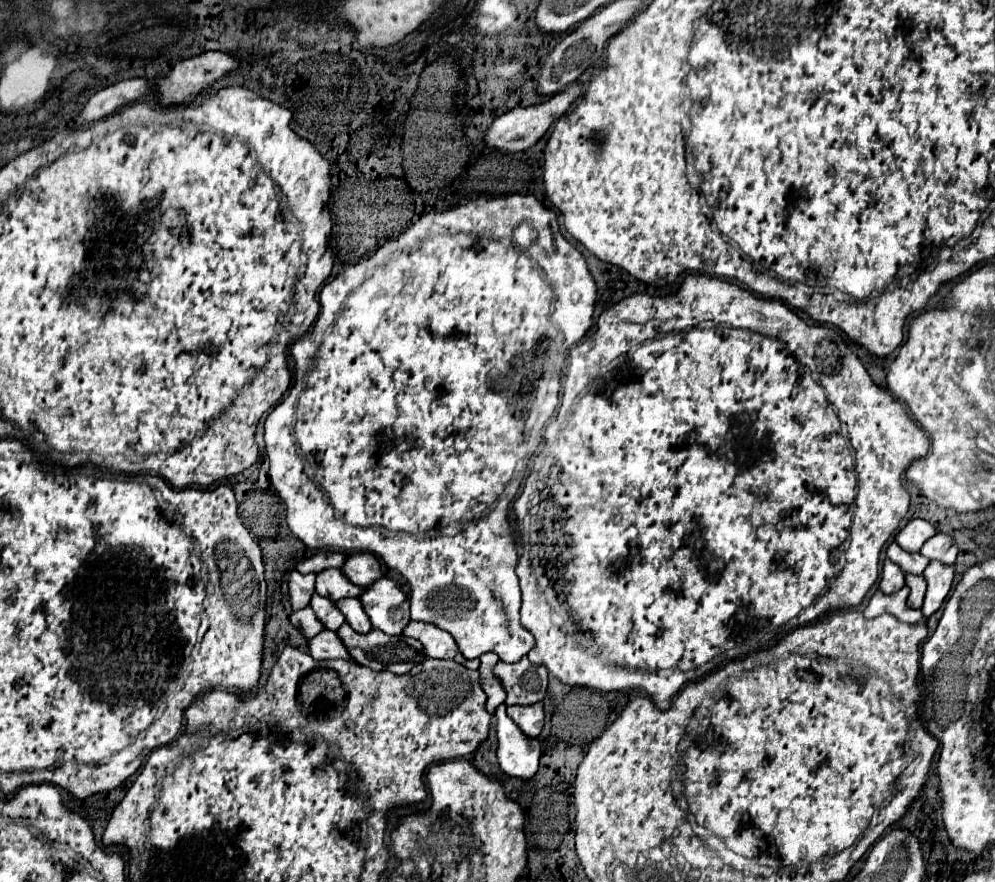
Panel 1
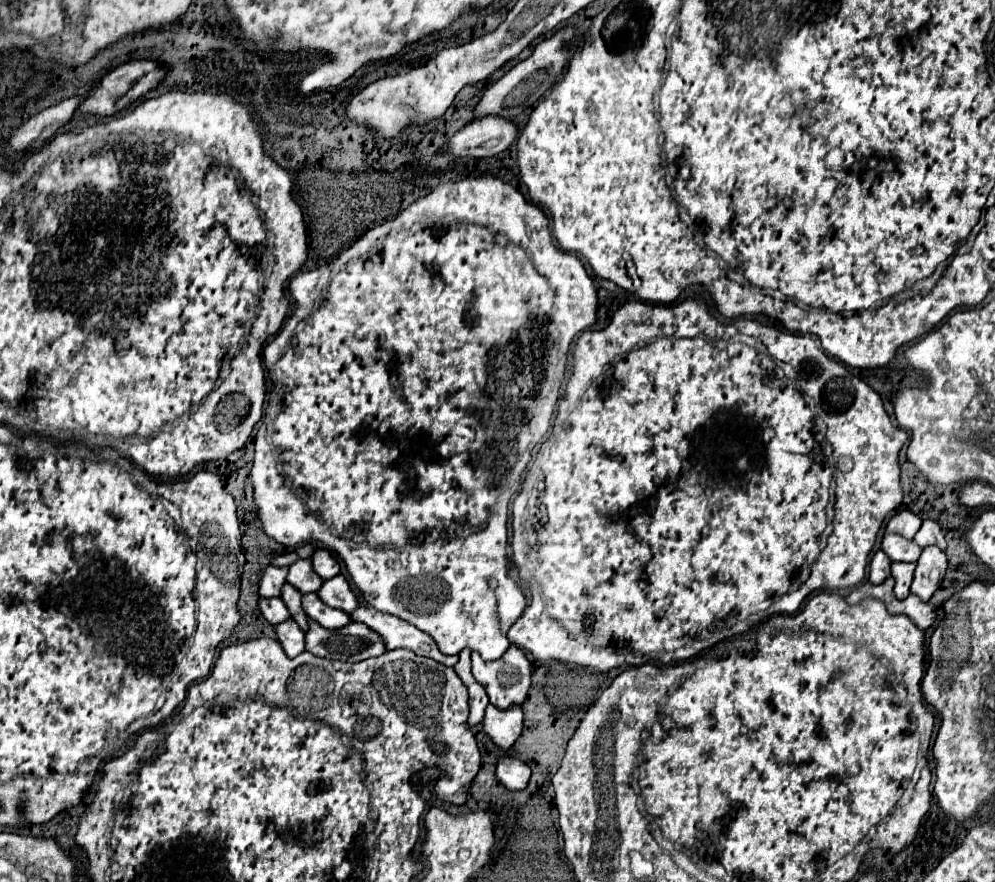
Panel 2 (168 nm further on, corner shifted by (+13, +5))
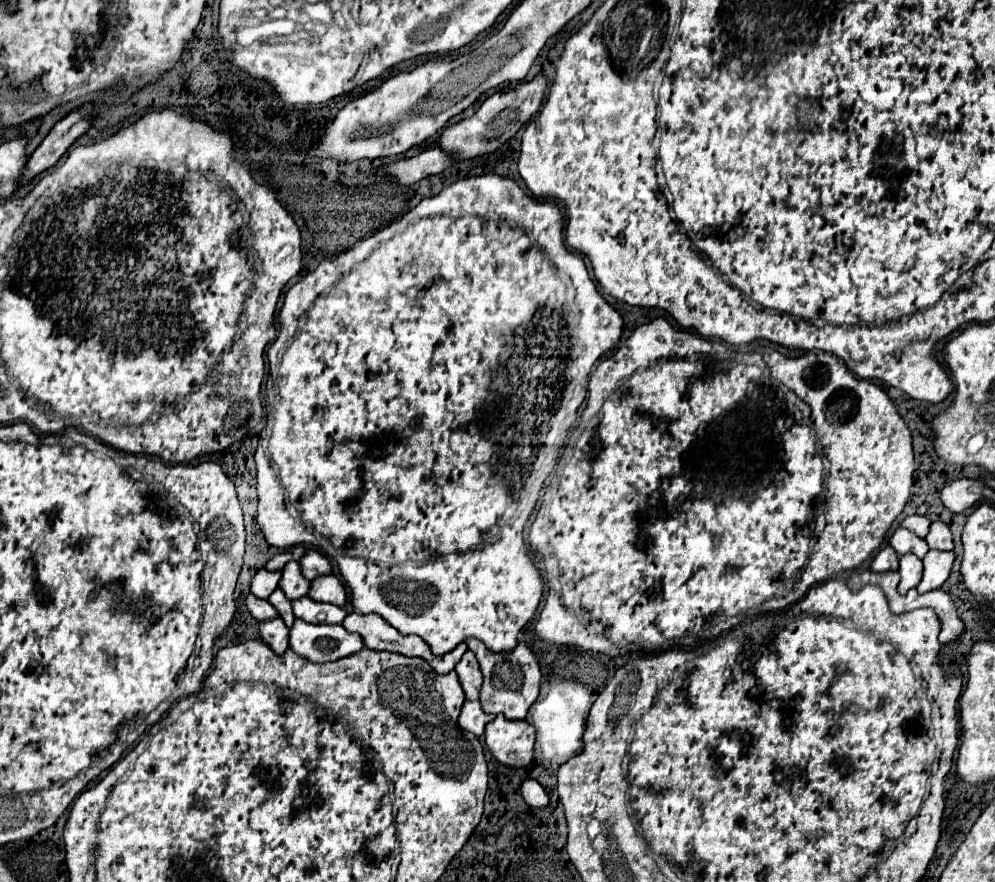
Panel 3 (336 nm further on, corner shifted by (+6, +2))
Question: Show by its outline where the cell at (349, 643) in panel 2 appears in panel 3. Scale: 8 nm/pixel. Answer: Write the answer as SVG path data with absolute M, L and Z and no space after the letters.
M295 619L289 643L293 651L313 663L337 661L365 649L359 633L349 633L343 625L313 625L301 619Z

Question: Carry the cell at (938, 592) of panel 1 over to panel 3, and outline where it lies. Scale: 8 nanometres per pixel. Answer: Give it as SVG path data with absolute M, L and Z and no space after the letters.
M929 549L929 553L923 557L923 579L917 585L919 593L927 593L927 591L935 591L939 589L951 573L955 561L955 553L953 551L937 551L937 549Z

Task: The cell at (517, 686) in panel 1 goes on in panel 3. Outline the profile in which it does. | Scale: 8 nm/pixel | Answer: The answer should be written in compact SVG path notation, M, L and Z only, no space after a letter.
M469 639L467 647L475 653L483 679L485 679L483 689L481 689L483 711L493 713L493 715L503 713L507 719L525 719L529 707L535 703L539 695L539 683L541 683L539 663L533 651L525 643L519 643L511 653L501 657L501 653L487 651L487 647L477 639Z

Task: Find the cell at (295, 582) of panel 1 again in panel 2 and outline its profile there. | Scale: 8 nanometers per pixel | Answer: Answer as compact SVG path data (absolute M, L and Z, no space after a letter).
M268 566L258 582L258 594L262 598L272 598L280 594L280 588L286 582L286 568L276 568L276 566Z

